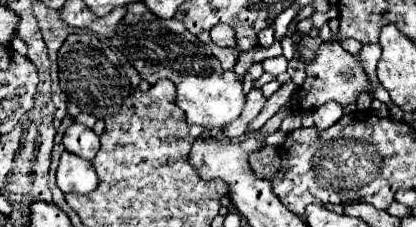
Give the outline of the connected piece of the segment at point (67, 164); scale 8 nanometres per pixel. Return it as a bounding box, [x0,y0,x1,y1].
[57,152,97,194]

